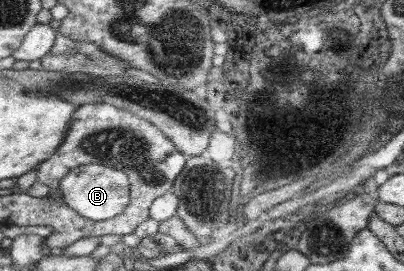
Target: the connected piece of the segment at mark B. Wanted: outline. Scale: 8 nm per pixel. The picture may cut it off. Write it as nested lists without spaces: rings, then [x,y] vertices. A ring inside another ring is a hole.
[[[90,164],[76,168],[61,184],[61,192],[72,208],[85,218],[96,222],[113,220],[122,216],[132,204],[133,190],[130,175],[125,170],[118,170],[102,164]]]

